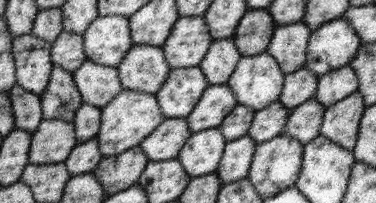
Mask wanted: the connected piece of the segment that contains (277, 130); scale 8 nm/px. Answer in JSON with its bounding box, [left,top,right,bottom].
[248,100,290,144]

